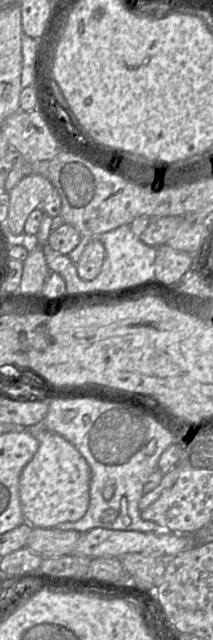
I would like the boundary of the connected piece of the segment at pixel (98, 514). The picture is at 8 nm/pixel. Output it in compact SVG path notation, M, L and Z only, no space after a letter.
M92 473L92 486L89 489L89 506L85 513L85 515L75 522L64 522L58 524L55 528L64 531L77 531L80 534L85 534L94 528L104 528L108 530L118 530L118 529L126 529L126 525L134 525L132 524L131 518L128 516L128 508L127 508L127 517L121 517L120 508L121 508L121 500L122 497L117 494L113 501L107 501L102 497L102 487L100 492L98 492L98 500L95 499L95 503L93 502L92 490L95 484L96 474Z

